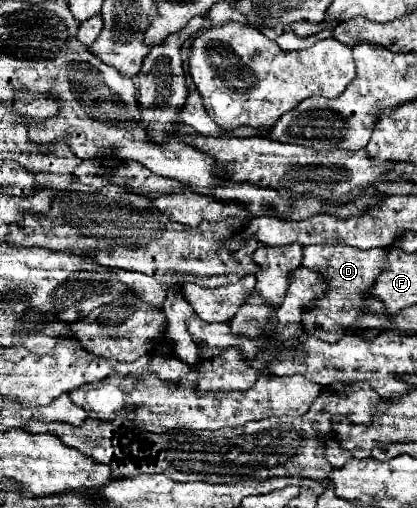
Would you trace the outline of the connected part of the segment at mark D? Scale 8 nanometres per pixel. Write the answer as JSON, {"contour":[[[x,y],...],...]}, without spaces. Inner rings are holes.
{"contour":[[[308,245],[302,249],[302,267],[316,271],[320,277],[328,281],[326,293],[310,303],[310,307],[302,313],[302,329],[312,331],[316,329],[346,329],[350,327],[360,313],[362,307],[368,307],[370,313],[386,315],[384,305],[376,299],[362,299],[362,289],[370,289],[374,279],[386,267],[384,249],[346,249],[346,245]]]}

